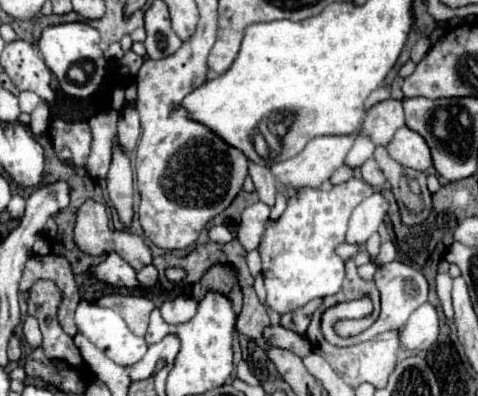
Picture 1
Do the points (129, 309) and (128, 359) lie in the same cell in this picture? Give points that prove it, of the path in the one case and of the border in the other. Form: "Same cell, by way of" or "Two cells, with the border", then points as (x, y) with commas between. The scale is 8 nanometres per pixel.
Two cells, with the border (96, 302), (101, 306), (112, 308), (115, 312), (118, 312), (135, 336), (144, 337)

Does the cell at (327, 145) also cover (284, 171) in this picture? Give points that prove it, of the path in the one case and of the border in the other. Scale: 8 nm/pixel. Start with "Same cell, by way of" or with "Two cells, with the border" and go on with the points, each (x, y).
Same cell, by way of (305, 164)

